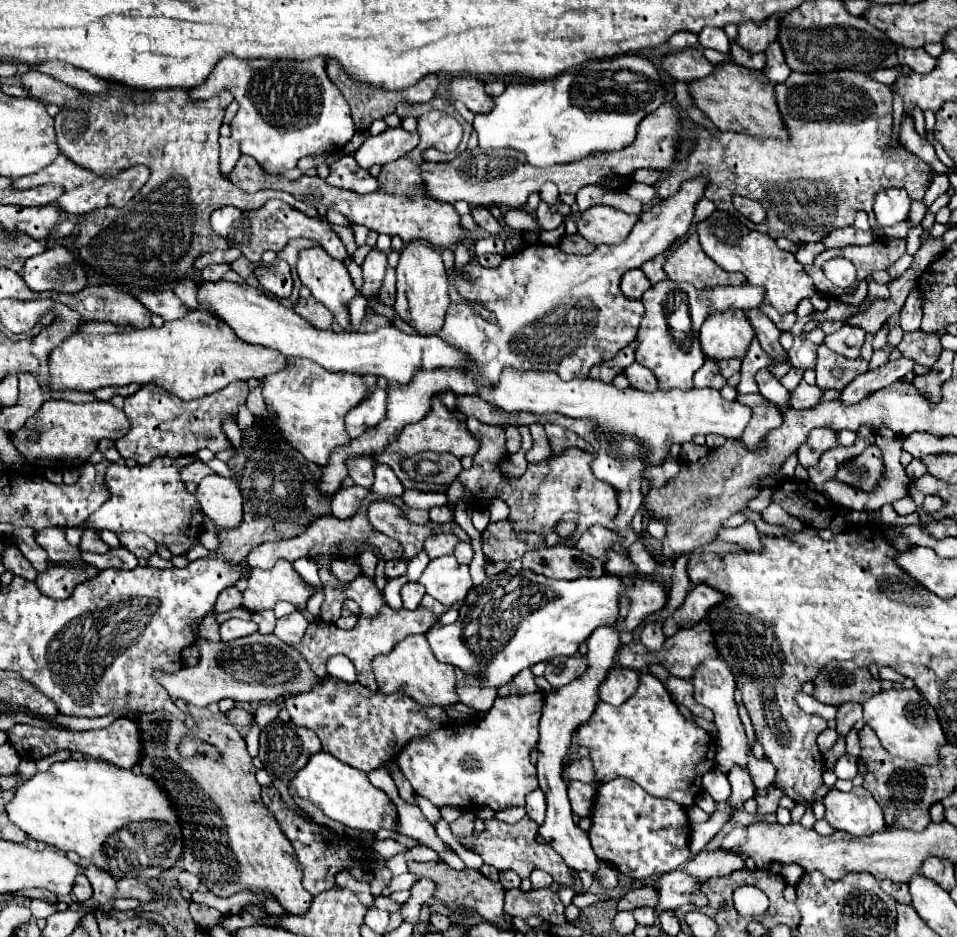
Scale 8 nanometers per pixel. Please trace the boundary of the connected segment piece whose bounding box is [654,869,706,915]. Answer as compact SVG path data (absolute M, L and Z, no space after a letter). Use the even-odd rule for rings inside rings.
M682 869L662 875L656 883L658 893L658 905L654 907L656 915L660 915L662 911L674 911L686 905L688 901L696 901L696 905L706 905L704 897L700 897L696 889L700 889L700 883L692 881L692 877L684 877Z

